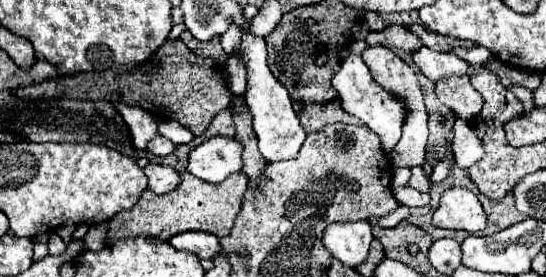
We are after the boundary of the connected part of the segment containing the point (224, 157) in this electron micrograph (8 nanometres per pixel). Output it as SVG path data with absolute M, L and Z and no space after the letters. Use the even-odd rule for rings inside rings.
M212 137L188 153L188 171L208 183L220 183L242 169L242 143L236 137Z

